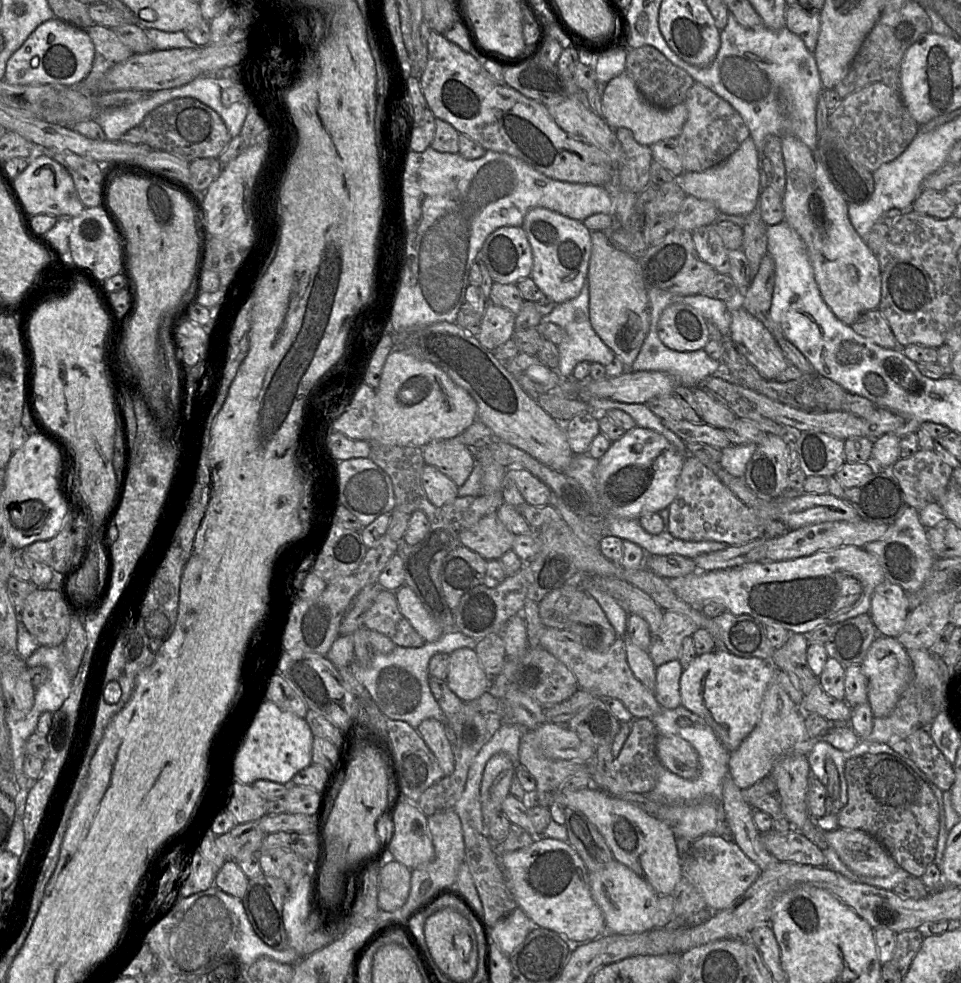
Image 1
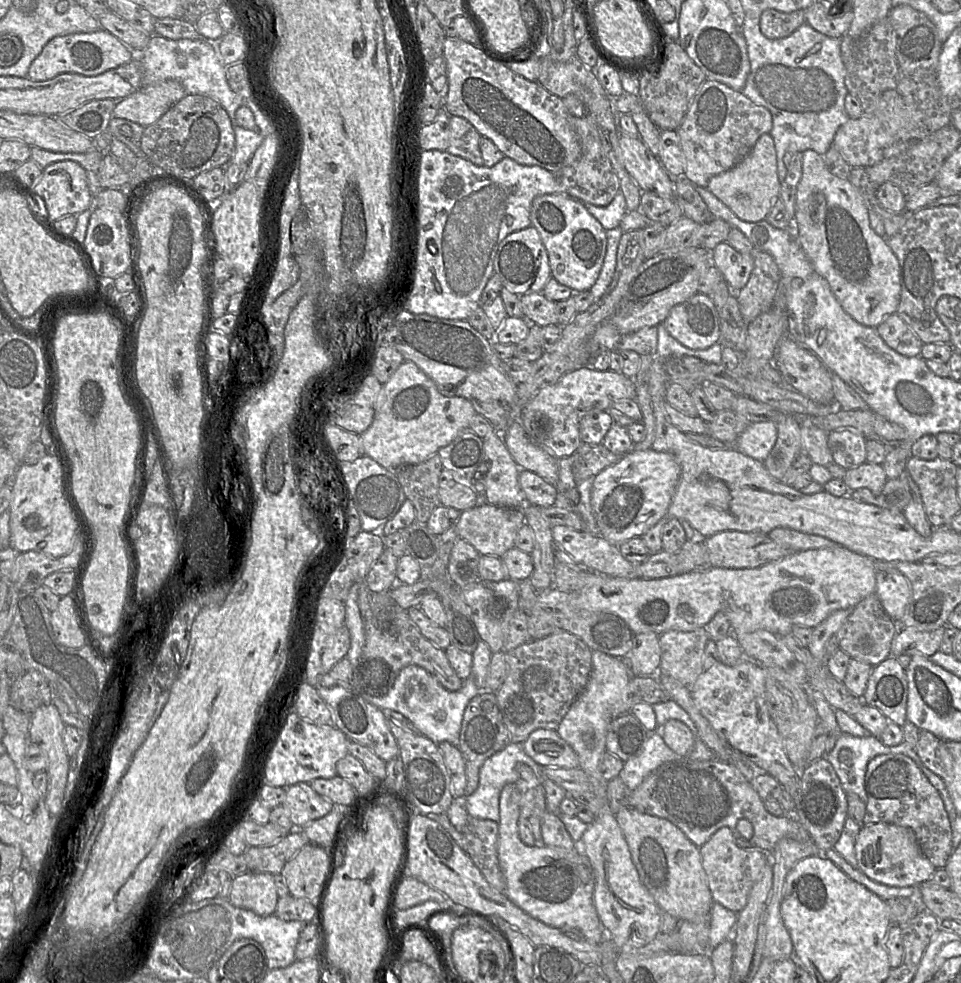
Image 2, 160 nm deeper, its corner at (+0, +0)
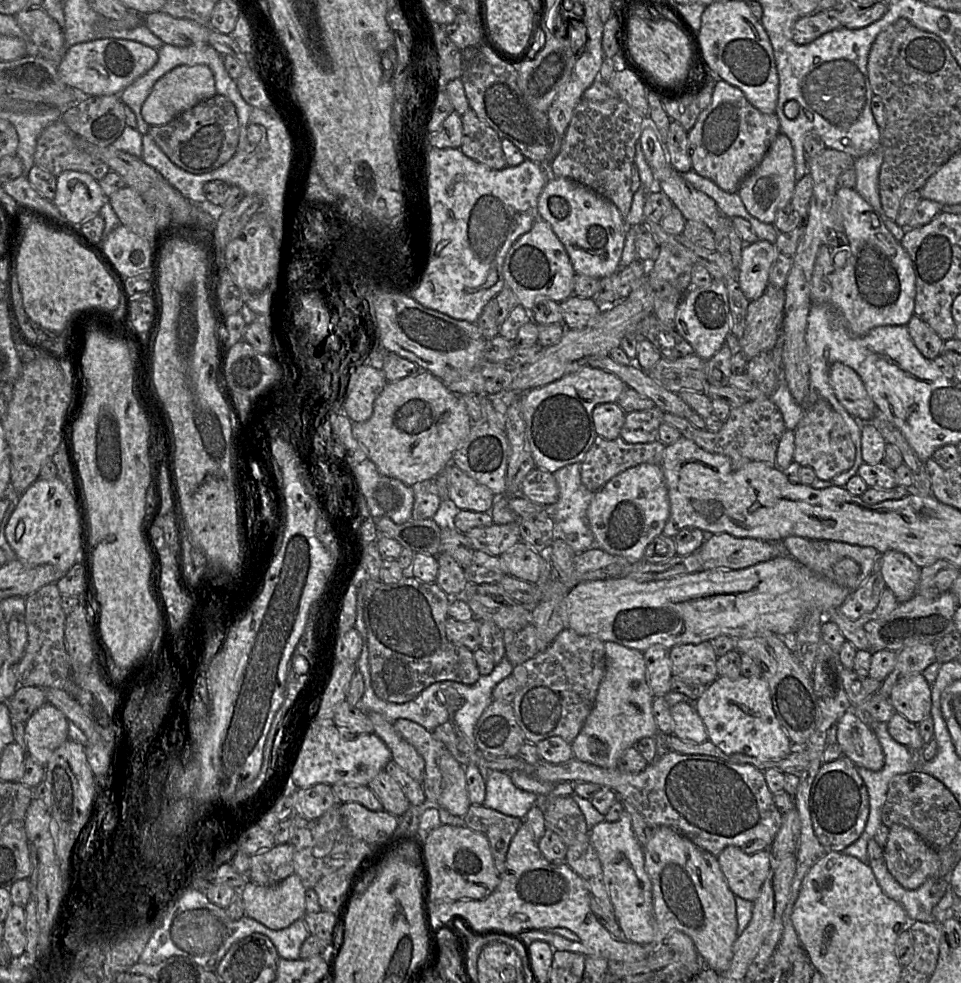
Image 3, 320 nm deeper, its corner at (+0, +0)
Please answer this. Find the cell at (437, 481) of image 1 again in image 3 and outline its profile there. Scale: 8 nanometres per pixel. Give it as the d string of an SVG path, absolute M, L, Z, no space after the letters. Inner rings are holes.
M457 466L450 467L447 481L449 499L460 510L489 512L495 494L486 486L478 483Z

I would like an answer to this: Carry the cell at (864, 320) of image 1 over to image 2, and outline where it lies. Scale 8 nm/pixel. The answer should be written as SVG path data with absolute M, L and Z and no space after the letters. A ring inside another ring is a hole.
M897 314L888 315L876 329L885 343L899 354L920 356L924 343Z

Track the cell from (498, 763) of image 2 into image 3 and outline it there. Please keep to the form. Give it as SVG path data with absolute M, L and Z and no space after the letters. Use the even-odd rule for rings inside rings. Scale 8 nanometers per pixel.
M491 770L486 773L486 795L483 806L504 815L525 818L538 800L532 792L518 788L510 774Z

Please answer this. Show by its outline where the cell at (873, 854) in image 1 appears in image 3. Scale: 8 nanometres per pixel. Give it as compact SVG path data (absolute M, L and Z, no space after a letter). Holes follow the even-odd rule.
M897 824L888 829L883 848L885 864L904 888L914 890L937 874L940 867L938 852L919 834Z

